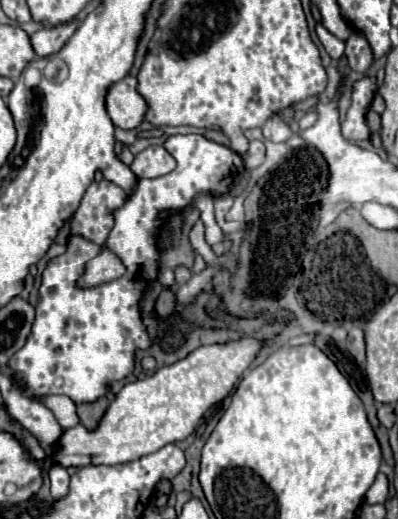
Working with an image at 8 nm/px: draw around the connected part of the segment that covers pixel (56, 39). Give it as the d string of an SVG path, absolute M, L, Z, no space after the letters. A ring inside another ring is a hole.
M72 19L64 25L54 27L54 29L40 29L38 33L34 33L30 37L30 41L32 41L32 47L34 47L36 55L38 57L48 57L48 55L60 51L68 43L72 33L78 29L78 23L80 23L78 19Z

